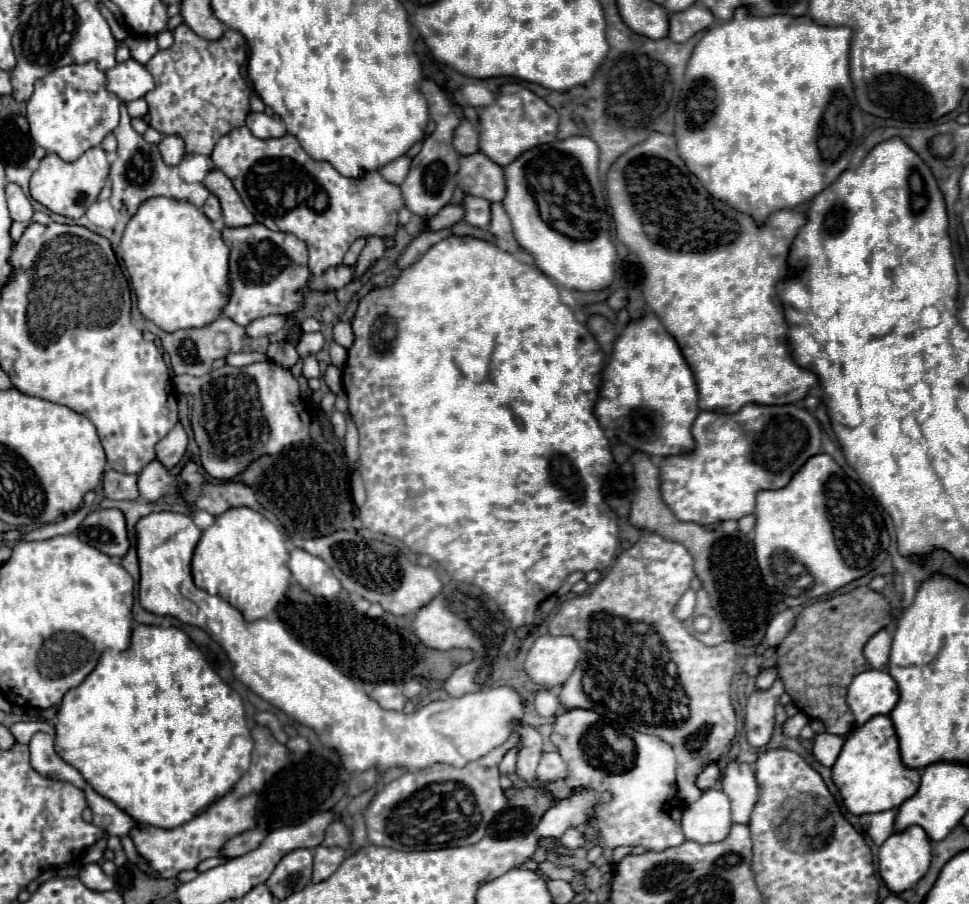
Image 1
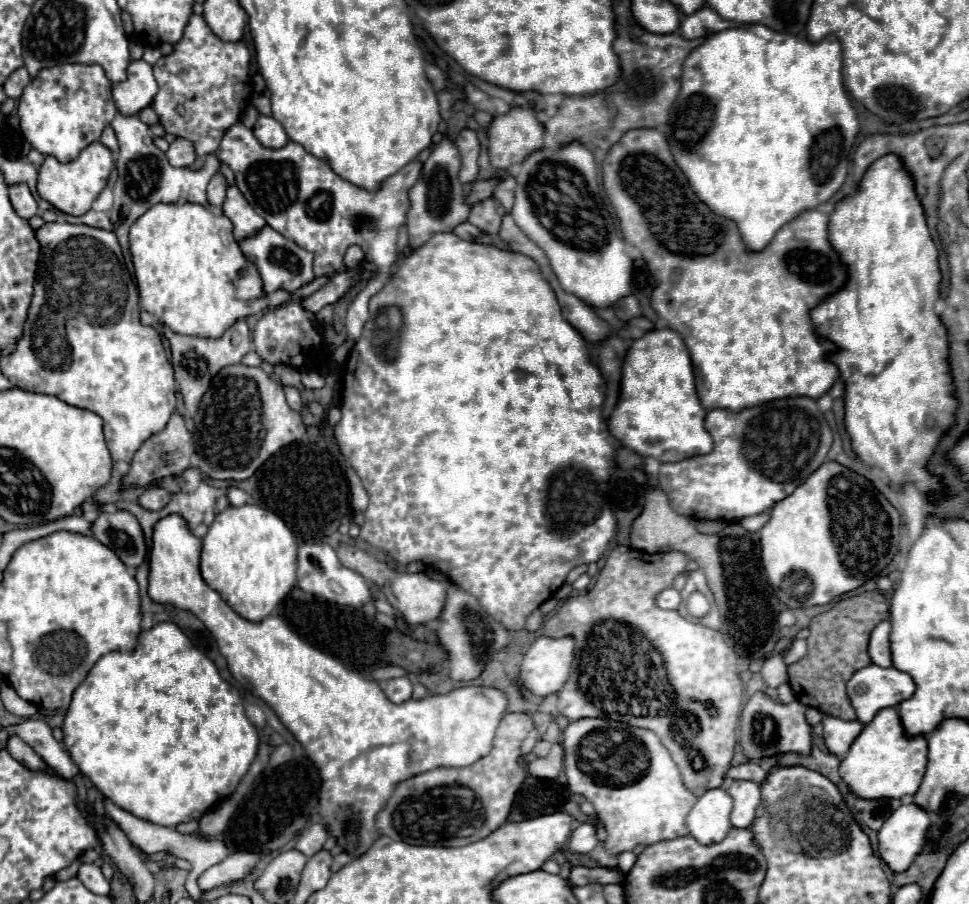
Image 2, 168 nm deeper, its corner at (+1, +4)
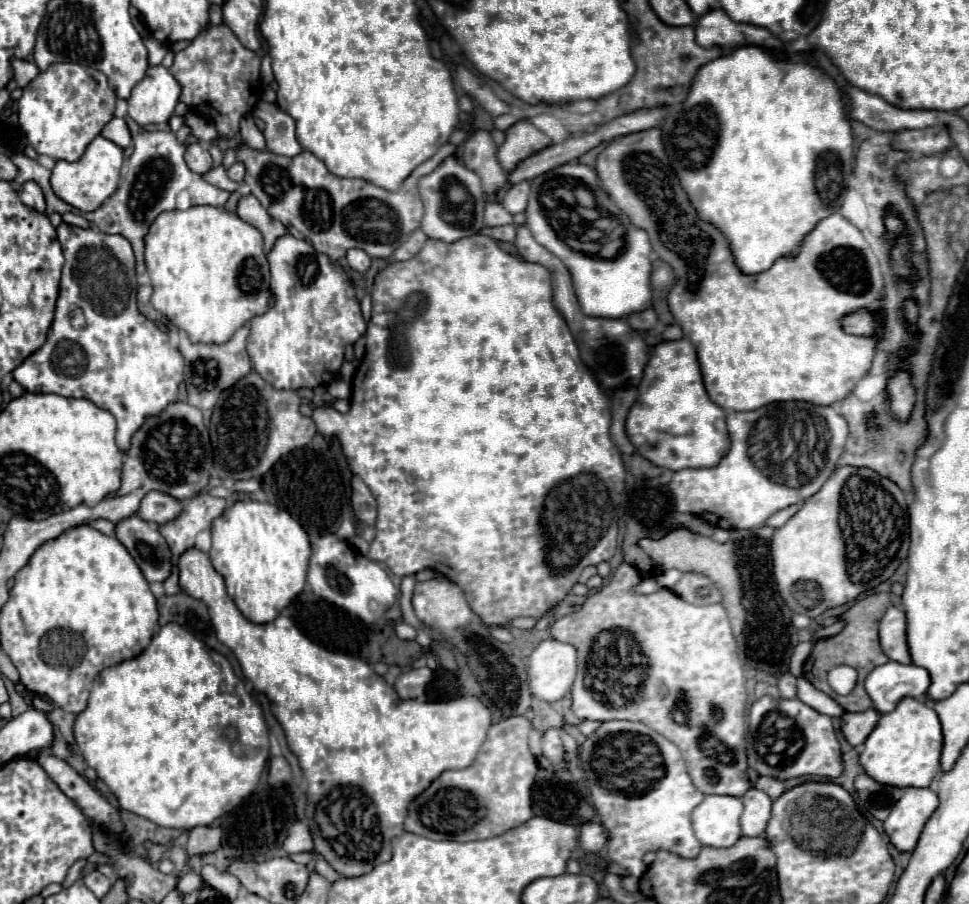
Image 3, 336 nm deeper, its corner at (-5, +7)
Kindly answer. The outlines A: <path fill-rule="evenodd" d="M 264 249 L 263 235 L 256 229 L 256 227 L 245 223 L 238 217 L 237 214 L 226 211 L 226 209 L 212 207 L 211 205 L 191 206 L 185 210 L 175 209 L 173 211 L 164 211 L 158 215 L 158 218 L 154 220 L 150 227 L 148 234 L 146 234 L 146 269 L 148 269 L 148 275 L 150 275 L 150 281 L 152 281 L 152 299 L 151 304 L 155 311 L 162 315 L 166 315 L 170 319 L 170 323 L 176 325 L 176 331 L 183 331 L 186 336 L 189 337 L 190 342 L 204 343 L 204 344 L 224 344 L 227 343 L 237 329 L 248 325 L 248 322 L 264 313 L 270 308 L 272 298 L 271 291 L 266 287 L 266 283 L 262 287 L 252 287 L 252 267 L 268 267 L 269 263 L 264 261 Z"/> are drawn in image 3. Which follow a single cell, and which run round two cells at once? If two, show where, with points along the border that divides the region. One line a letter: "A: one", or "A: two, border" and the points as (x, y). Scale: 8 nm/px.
A: one

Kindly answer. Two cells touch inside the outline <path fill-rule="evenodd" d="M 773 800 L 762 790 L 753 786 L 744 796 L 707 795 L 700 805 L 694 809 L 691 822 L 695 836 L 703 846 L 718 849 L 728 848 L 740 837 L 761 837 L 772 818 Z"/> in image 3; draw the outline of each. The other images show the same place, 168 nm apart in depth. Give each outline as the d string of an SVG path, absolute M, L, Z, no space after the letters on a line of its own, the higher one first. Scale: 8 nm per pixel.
M753 786L741 797L743 813L739 819L742 835L761 837L772 818L773 800L762 790Z
M707 795L694 809L691 822L695 836L703 846L728 848L742 837L739 819L743 813L741 798Z

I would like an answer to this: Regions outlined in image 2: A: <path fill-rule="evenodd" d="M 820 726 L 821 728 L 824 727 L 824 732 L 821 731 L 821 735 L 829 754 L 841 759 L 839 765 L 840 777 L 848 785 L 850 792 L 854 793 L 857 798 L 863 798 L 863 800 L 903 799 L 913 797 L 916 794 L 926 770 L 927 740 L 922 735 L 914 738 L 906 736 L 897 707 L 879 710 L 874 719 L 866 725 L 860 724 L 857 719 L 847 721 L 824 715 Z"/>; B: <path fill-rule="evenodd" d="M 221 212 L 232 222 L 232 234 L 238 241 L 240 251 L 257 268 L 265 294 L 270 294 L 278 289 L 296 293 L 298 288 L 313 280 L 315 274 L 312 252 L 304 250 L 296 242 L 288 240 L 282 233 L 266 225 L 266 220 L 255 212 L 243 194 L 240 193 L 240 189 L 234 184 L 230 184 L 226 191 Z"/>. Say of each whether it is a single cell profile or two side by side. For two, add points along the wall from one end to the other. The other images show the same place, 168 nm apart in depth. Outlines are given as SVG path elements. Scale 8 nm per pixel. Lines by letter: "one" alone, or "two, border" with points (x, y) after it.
A: two, border (863, 725), (849, 745), (843, 759)
B: two, border (265, 225), (251, 236), (238, 241)

